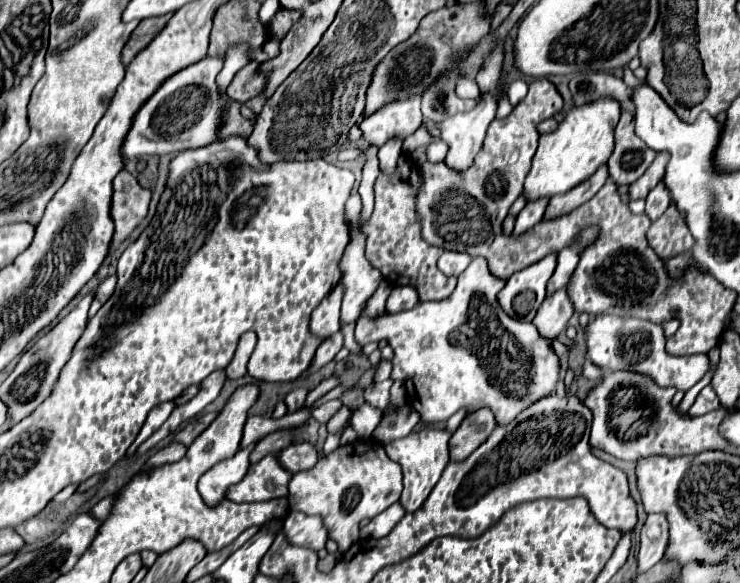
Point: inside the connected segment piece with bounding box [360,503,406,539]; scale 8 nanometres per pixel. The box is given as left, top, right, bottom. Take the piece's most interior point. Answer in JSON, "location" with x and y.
{"location":[379,526]}

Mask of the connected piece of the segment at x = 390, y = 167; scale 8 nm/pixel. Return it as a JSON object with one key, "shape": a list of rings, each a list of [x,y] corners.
{"shape":[[[393,137],[393,139],[389,139],[383,147],[379,147],[381,171],[389,173],[389,171],[395,171],[395,169],[397,169],[397,159],[399,159],[399,155],[401,155],[401,145],[403,145],[403,139]]]}

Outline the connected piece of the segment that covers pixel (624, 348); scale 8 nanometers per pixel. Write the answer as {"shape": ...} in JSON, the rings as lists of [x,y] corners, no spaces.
{"shape":[[[595,315],[587,329],[587,357],[603,371],[637,371],[655,379],[659,387],[677,387],[679,391],[689,391],[703,375],[705,365],[709,365],[707,355],[687,355],[671,357],[665,353],[665,339],[659,339],[661,325],[637,317],[619,315]]]}

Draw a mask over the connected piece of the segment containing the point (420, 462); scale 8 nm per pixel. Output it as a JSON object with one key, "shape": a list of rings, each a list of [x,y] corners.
{"shape":[[[423,427],[415,435],[407,435],[405,439],[395,439],[385,445],[385,453],[391,461],[395,461],[399,465],[403,461],[403,477],[419,477],[419,479],[413,479],[413,483],[403,479],[403,493],[425,493],[425,487],[423,487],[425,483],[421,483],[421,481],[425,481],[427,477],[429,477],[429,481],[439,479],[439,469],[447,467],[447,463],[449,463],[449,439],[451,439],[451,435],[445,429]]]}

